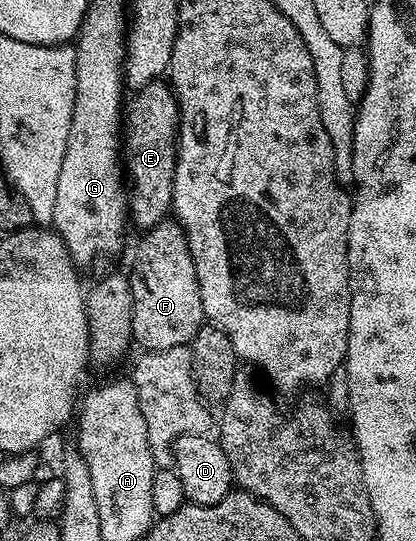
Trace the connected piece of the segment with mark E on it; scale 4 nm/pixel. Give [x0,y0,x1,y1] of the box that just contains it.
[124,80,178,231]

